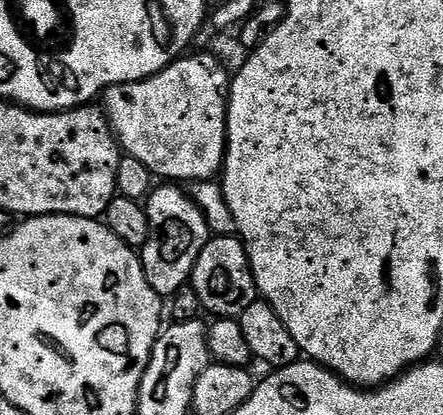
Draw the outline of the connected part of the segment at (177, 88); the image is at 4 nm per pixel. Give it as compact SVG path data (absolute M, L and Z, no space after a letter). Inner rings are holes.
M184 54L178 60L174 60L168 68L163 68L157 74L153 74L144 80L129 82L128 84L113 84L106 89L101 96L101 107L103 115L111 123L111 132L119 142L120 149L126 155L137 158L137 162L142 162L150 170L152 177L162 179L167 182L183 182L179 180L191 180L190 182L211 182L223 171L223 159L227 153L227 94L229 91L229 72L223 69L223 64L215 56L191 56Z

